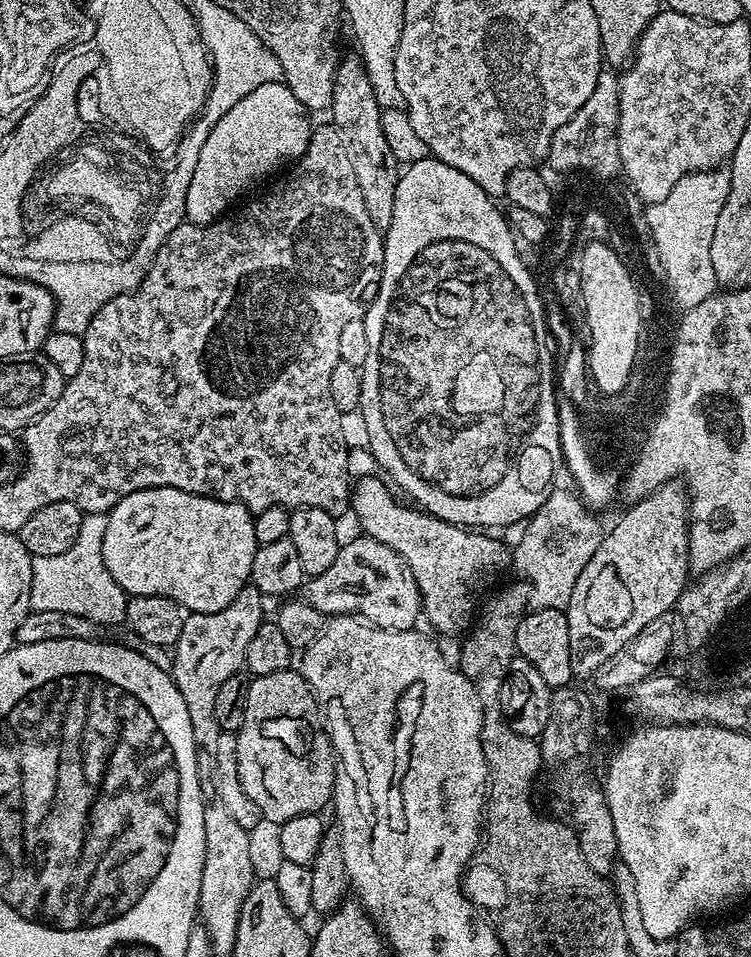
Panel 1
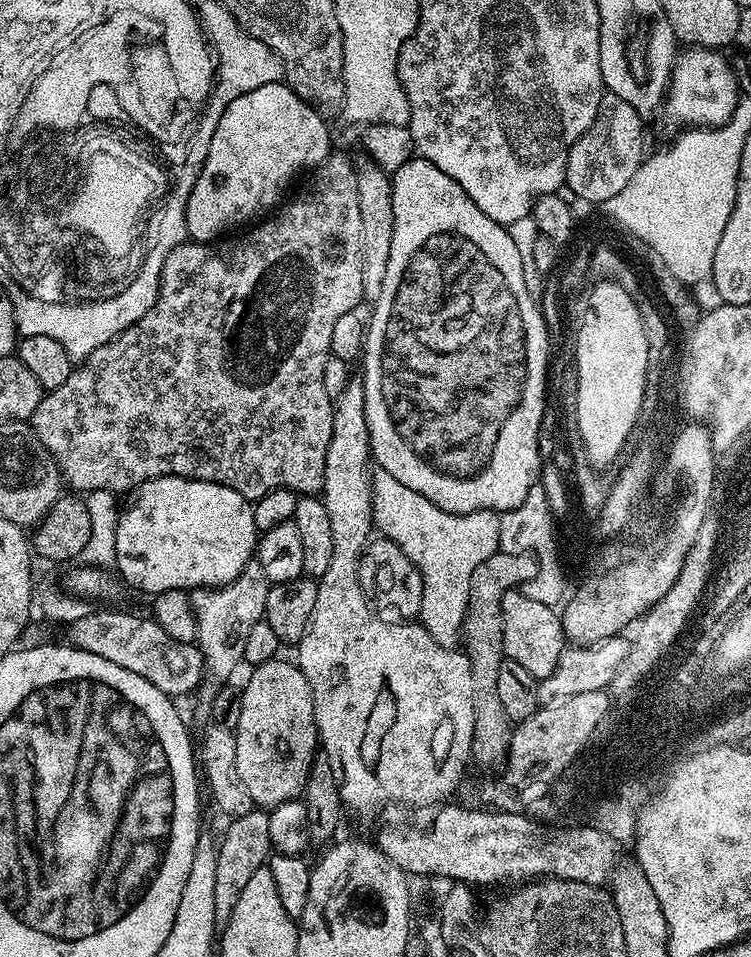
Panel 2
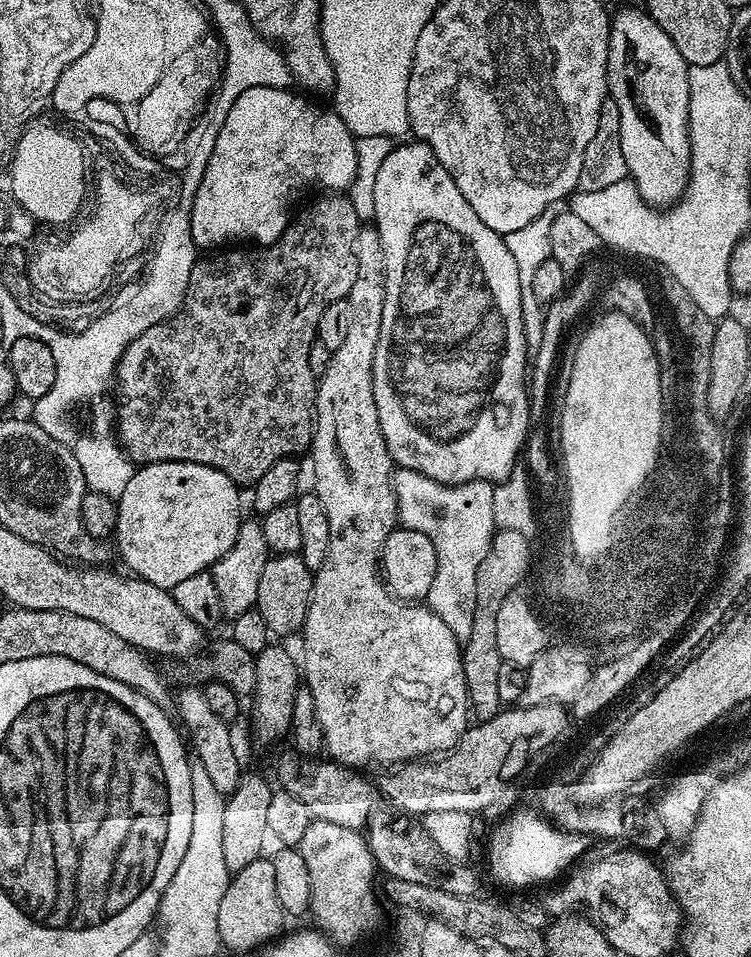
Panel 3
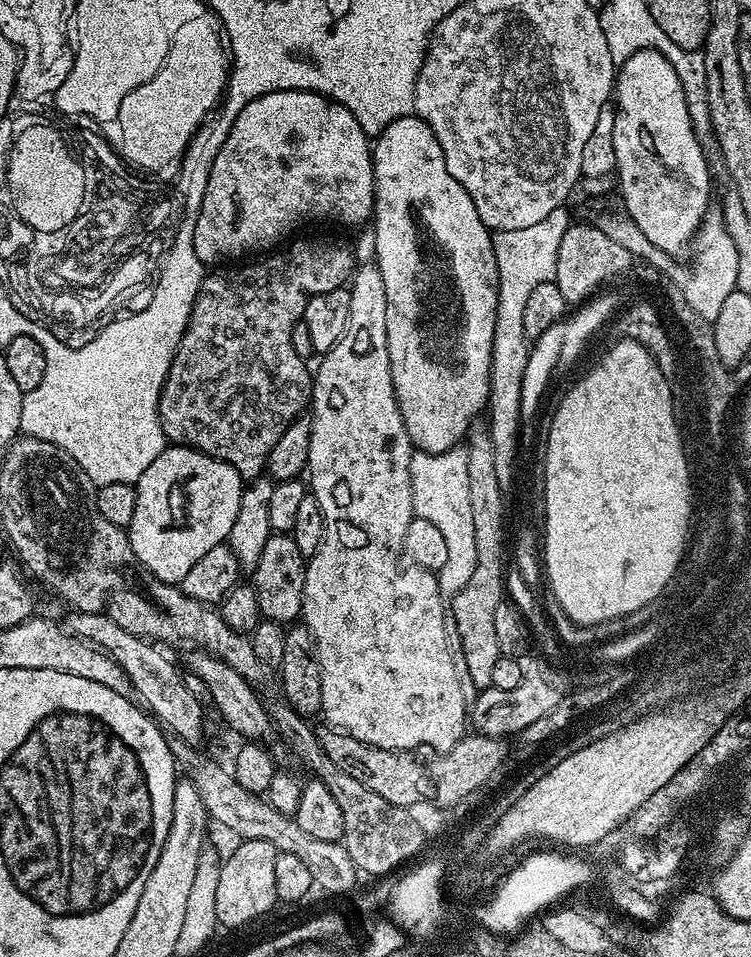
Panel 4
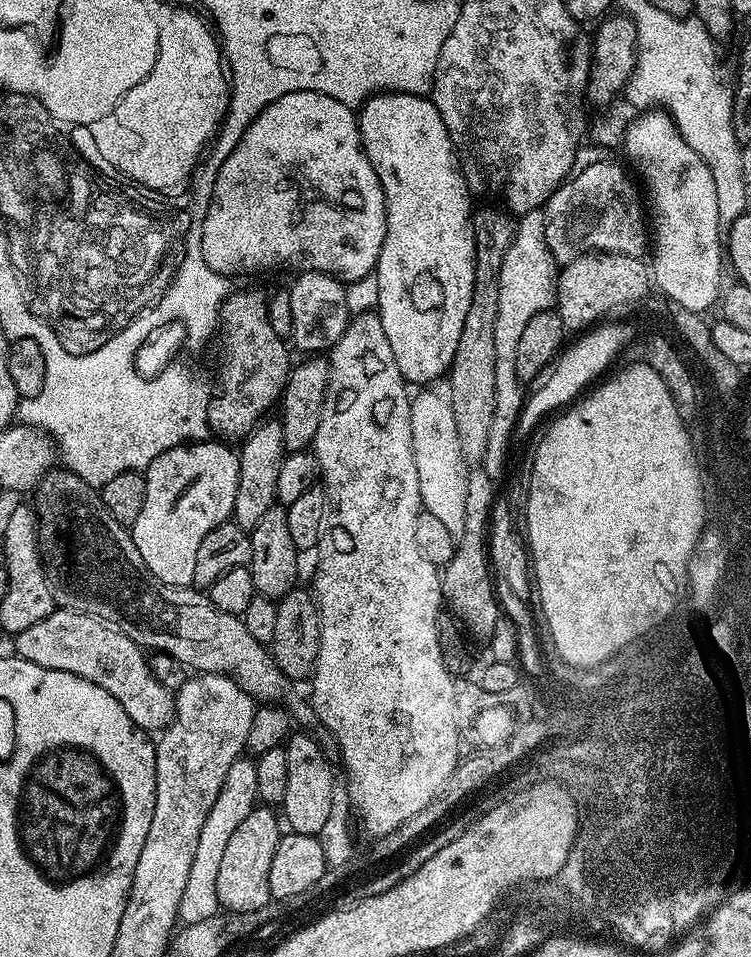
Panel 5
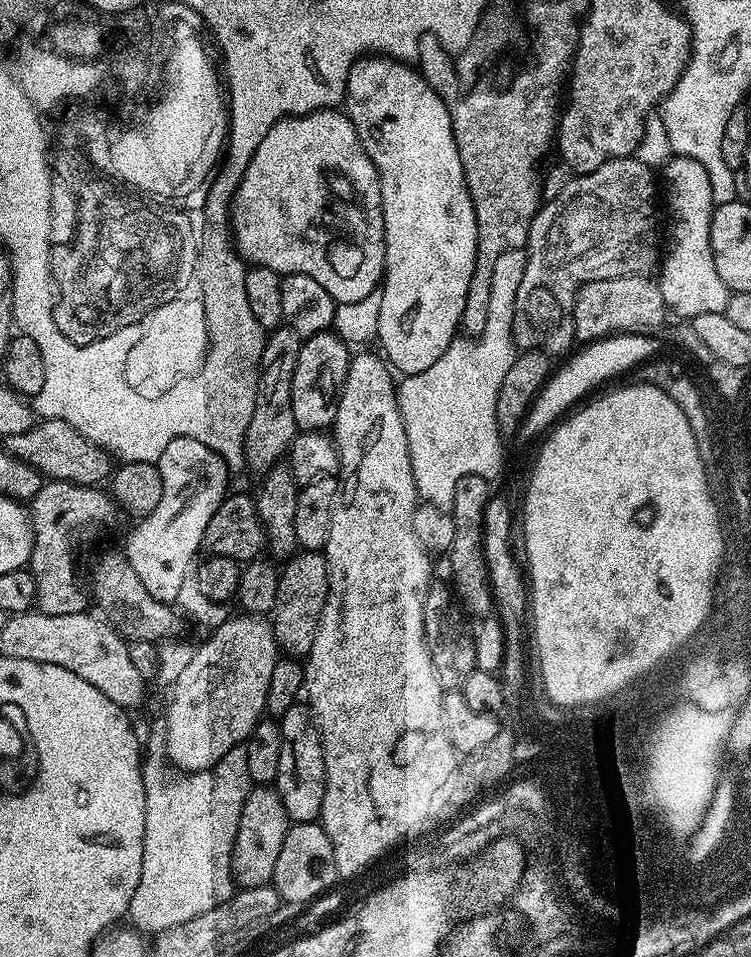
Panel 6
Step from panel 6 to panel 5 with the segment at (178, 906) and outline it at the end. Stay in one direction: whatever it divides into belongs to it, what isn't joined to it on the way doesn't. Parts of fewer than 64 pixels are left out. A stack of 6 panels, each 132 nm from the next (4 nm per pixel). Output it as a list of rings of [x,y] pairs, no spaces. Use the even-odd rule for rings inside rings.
[[[241,758],[230,766],[230,774],[226,774],[226,782],[222,782],[218,798],[214,806],[210,806],[210,814],[206,814],[206,822],[202,826],[202,834],[198,838],[198,848],[194,850],[194,862],[190,866],[190,878],[186,878],[186,890],[182,890],[179,919],[185,925],[205,922],[221,911],[218,902],[218,869],[225,854],[226,846],[234,830],[246,819],[253,808],[257,807],[258,774],[256,761],[252,758]]]

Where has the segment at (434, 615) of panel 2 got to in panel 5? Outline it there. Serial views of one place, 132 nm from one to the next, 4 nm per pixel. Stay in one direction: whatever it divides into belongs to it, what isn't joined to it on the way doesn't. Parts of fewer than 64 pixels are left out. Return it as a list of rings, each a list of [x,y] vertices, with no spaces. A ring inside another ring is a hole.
[[[441,378],[411,397],[412,413],[412,449],[414,462],[418,466],[418,486],[423,511],[433,514],[444,523],[446,530],[454,537],[460,537],[465,529],[466,494],[462,489],[468,481],[469,467],[467,457],[461,452],[461,442],[456,437],[454,410],[450,398],[450,386],[447,379]]]

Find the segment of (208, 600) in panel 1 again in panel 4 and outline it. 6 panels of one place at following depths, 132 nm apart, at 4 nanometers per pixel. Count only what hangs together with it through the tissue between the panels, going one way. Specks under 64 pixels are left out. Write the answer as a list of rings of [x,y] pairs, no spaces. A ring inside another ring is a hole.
[[[168,446],[146,470],[137,478],[134,485],[136,501],[134,502],[134,518],[130,518],[128,541],[136,555],[136,561],[150,574],[154,574],[162,582],[179,585],[187,572],[194,567],[194,562],[202,558],[214,546],[225,543],[230,534],[230,526],[234,526],[234,518],[238,518],[238,502],[242,491],[240,472],[234,470],[226,462],[191,446]]]

